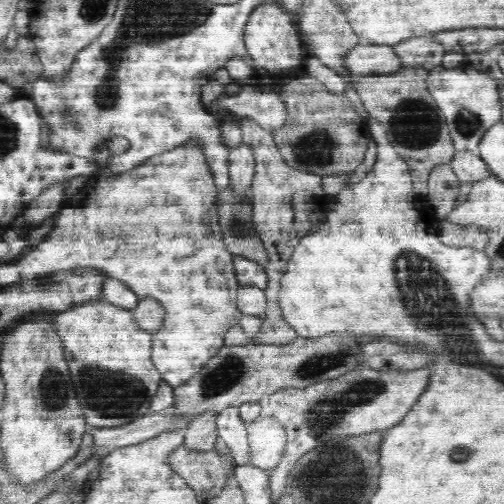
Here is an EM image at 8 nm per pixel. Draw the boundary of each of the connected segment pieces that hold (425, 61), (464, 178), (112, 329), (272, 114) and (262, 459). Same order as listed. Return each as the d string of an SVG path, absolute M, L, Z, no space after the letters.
M433 35L416 37L394 45L403 58L404 65L411 68L424 68L428 71L442 67L442 58L447 53L446 47Z
M470 148L457 150L450 163L461 182L473 184L493 174L478 150Z
M104 300L99 303L82 303L79 307L52 316L54 318L51 318L51 326L56 332L57 342L60 343L64 362L68 365L72 388L76 390L77 401L80 402L79 407L84 408L88 428L123 427L148 414L162 376L150 360L152 340L148 332L140 330L136 325L132 309L123 309Z
M242 85L236 96L221 94L204 108L213 113L217 110L228 110L233 117L250 116L266 130L279 131L287 122L289 110L287 101L278 90L258 92L249 85Z
M258 418L246 423L250 464L270 470L284 454L288 439L286 429L274 418Z

